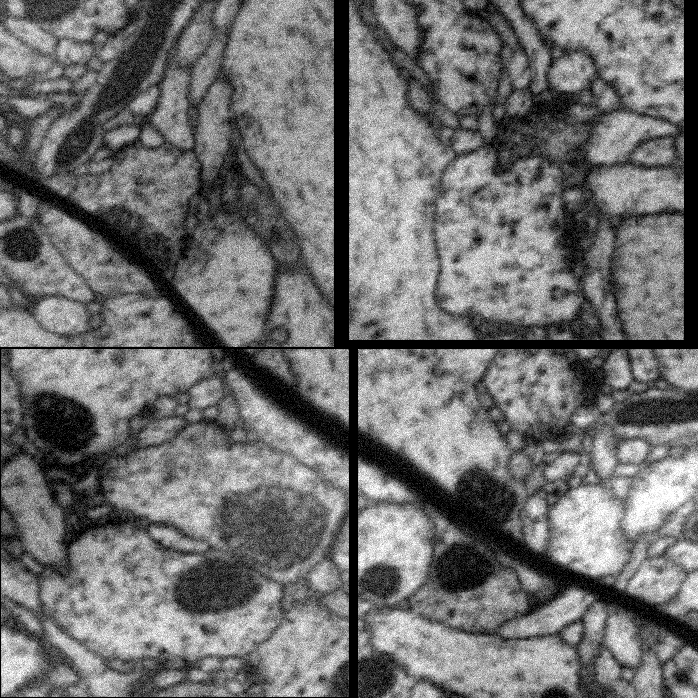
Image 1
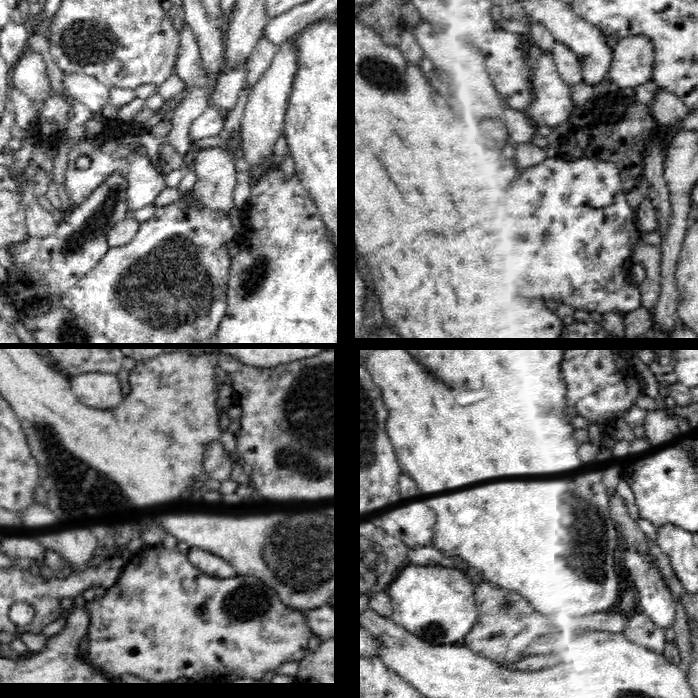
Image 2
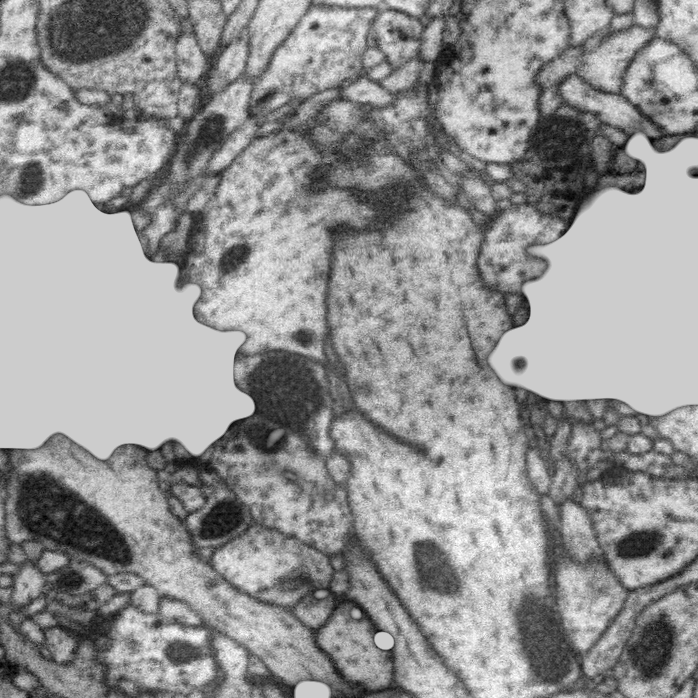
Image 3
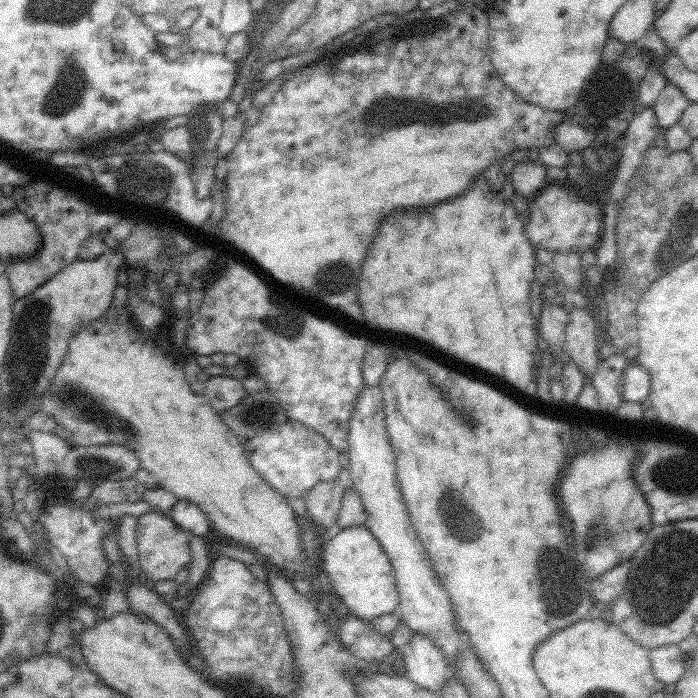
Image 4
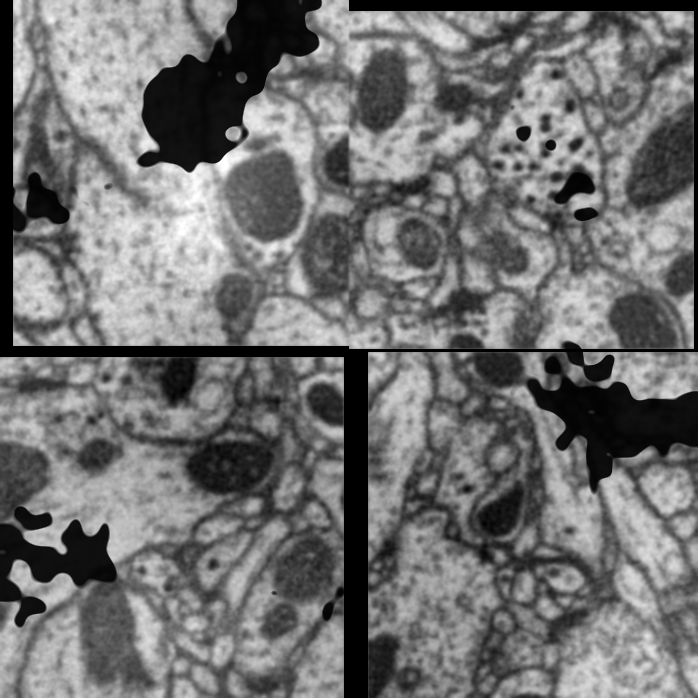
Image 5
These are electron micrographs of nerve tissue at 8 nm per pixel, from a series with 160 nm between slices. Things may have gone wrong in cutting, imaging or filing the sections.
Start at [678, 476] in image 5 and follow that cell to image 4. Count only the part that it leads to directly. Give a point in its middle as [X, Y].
[294, 460]

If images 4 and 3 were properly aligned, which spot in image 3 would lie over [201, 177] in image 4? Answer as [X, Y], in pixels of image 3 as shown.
[171, 240]

